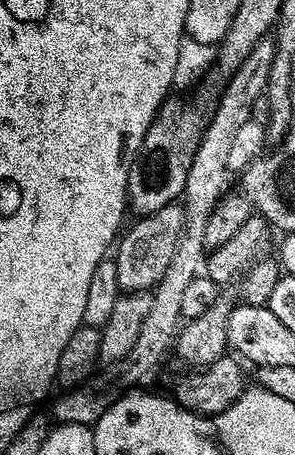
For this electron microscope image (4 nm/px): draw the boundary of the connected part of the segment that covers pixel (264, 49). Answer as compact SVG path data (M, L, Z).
M266 35L264 37L261 37L257 43L255 43L255 47L251 47L251 51L247 55L247 59L243 59L243 63L239 63L239 67L237 68L236 71L234 71L231 74L228 74L227 80L229 81L225 85L225 90L222 91L221 93L221 98L218 99L217 101L217 106L214 107L213 109L213 118L210 119L210 121L207 121L207 124L204 126L201 139L197 143L197 150L193 153L193 159L191 161L191 167L187 171L187 183L185 184L185 192L183 194L183 208L185 211L185 230L181 233L181 242L177 244L177 250L175 251L175 259L171 259L170 265L167 266L167 272L163 274L163 279L161 282L157 284L156 289L152 290L152 295L153 295L153 302L151 303L151 312L150 314L147 315L147 319L145 322L143 322L143 331L139 331L139 339L135 339L135 347L131 347L131 351L127 351L127 355L123 355L123 359L119 359L119 363L115 363L114 365L108 366L104 371L98 372L96 375L92 376L89 378L88 381L85 382L83 385L77 386L76 389L70 389L68 391L62 392L60 395L62 396L61 398L58 399L57 402L54 403L53 405L53 413L52 416L56 418L60 424L63 425L87 425L87 426L94 426L97 424L97 420L100 419L103 414L106 413L108 409L110 409L113 404L116 403L116 401L119 400L120 397L125 396L126 393L136 390L138 388L137 385L140 383L141 380L144 379L145 376L148 375L149 372L152 371L153 368L156 367L157 364L160 363L161 360L164 359L165 357L165 352L168 351L170 352L171 346L174 344L175 338L179 332L179 322L182 320L181 316L181 311L180 311L180 303L182 302L182 296L184 294L184 291L190 285L191 280L193 277L198 276L202 272L203 266L207 260L207 250L205 247L205 244L203 243L203 235L207 231L207 219L211 215L211 211L216 207L218 201L221 200L221 198L226 194L227 189L225 187L228 185L229 180L231 180L231 174L229 172L229 168L227 167L227 159L229 157L229 154L231 152L231 142L234 141L236 133L240 131L240 129L243 127L243 123L247 123L250 121L250 117L252 115L252 107L255 104L255 99L259 98L260 96L263 96L267 93L267 79L271 75L271 63L275 59L275 51L277 50L277 46L275 44L274 38L272 36Z

